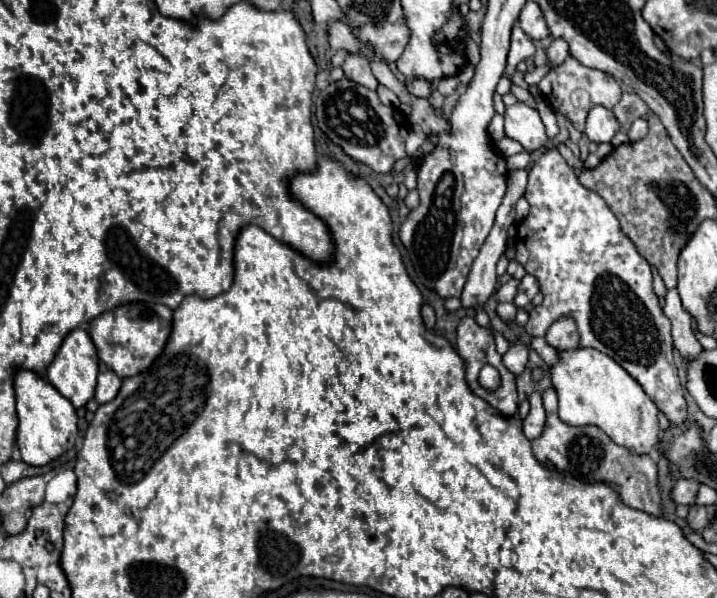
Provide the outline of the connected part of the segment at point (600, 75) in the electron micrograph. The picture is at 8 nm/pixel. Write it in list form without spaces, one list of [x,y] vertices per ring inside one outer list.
[[[569,56],[559,68],[549,70],[549,74],[537,84],[537,88],[549,100],[547,104],[555,112],[559,112],[565,118],[569,118],[579,132],[583,132],[583,126],[585,126],[585,120],[587,120],[587,112],[591,110],[591,106],[601,104],[605,108],[613,108],[619,102],[619,98],[621,98],[621,86],[611,74],[587,68],[587,66],[579,64],[573,56]]]

